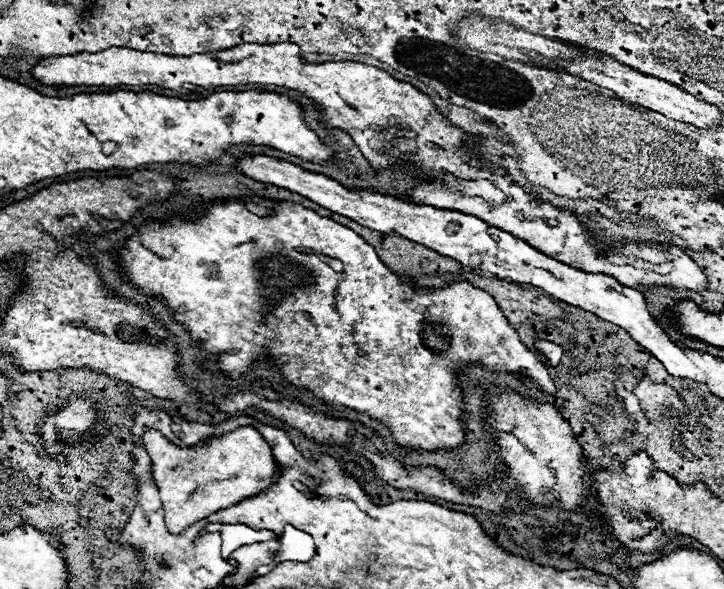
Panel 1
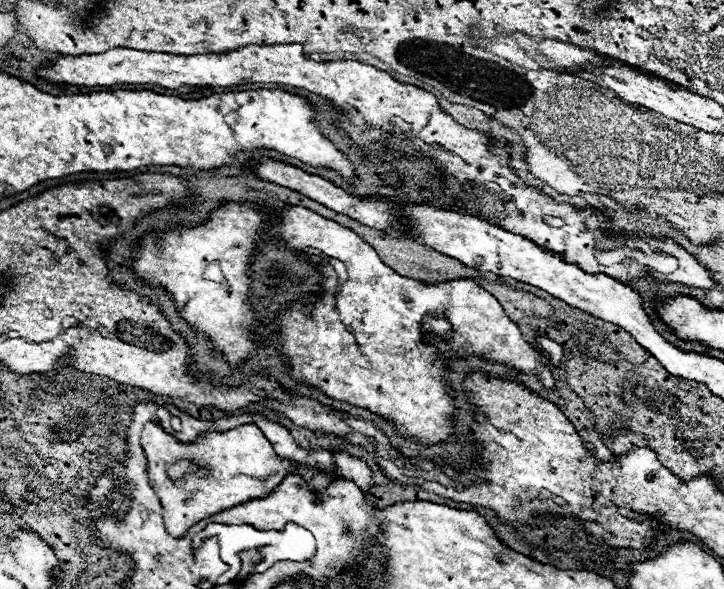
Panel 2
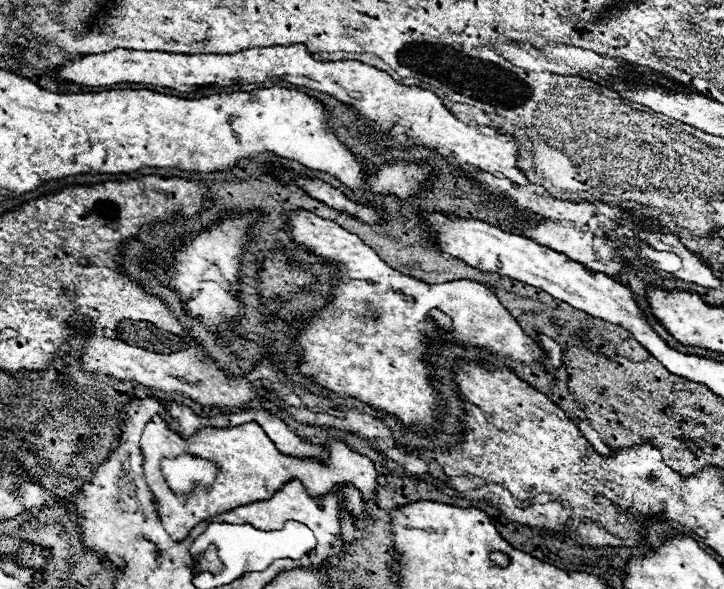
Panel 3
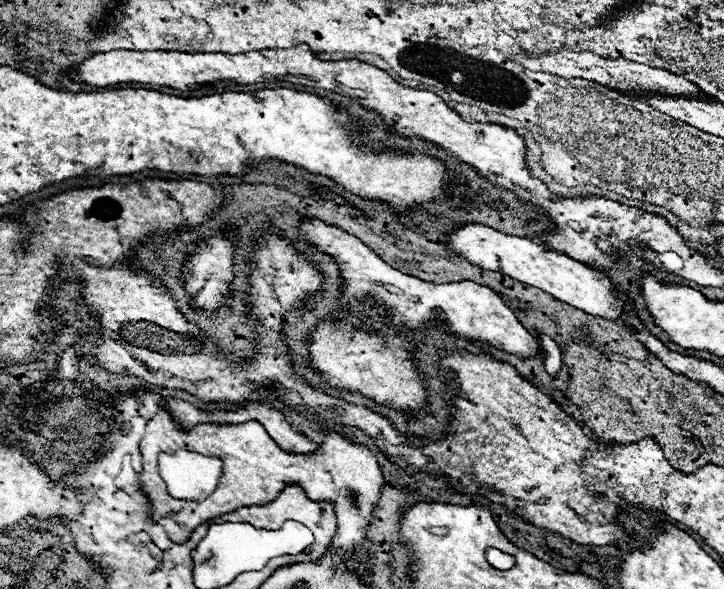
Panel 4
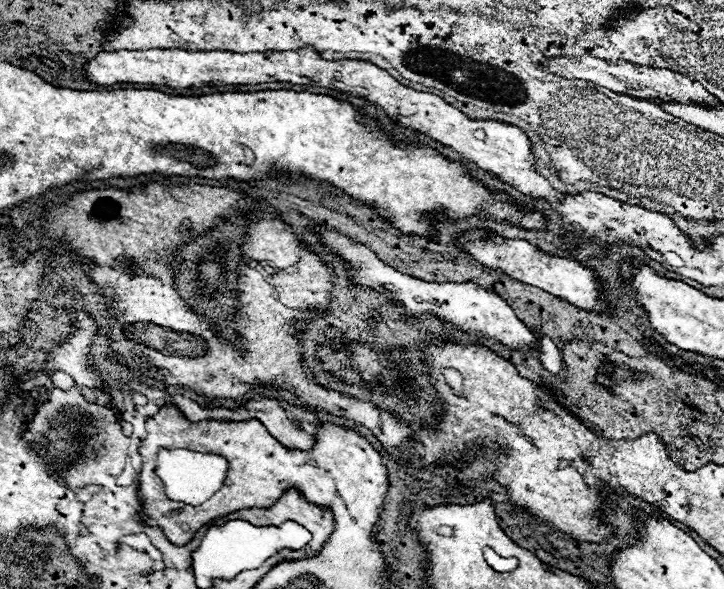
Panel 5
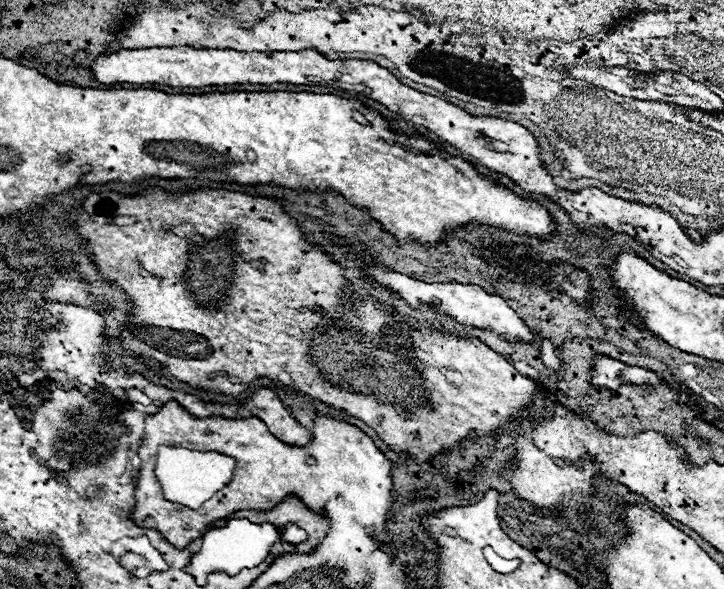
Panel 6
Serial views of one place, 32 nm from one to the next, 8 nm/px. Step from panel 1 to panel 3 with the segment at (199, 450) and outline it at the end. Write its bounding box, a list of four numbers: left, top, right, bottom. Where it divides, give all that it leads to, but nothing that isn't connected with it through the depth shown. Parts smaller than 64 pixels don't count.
[140,414,378,524]

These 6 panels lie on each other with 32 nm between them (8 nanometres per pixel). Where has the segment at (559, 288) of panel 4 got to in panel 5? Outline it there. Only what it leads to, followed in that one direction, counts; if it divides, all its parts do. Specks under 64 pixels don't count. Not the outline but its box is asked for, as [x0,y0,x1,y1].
[458,230,604,312]

